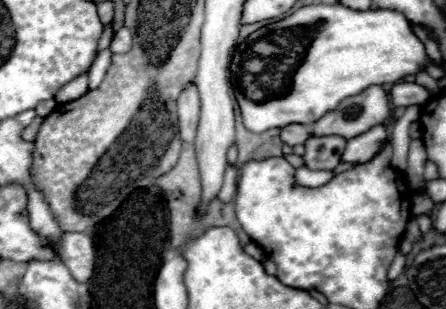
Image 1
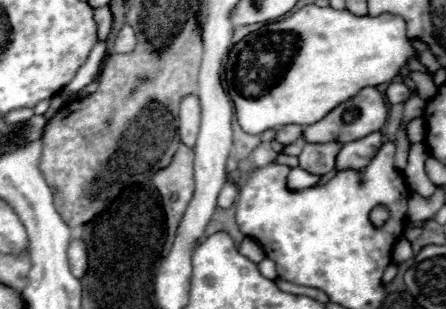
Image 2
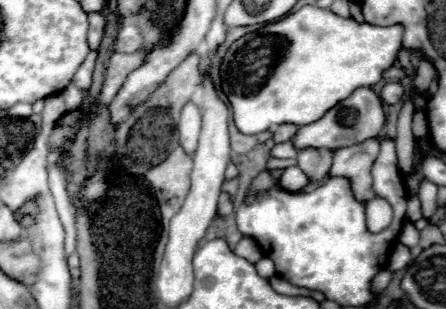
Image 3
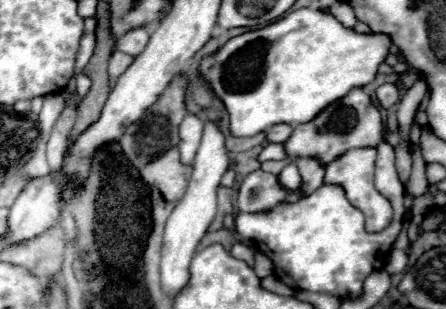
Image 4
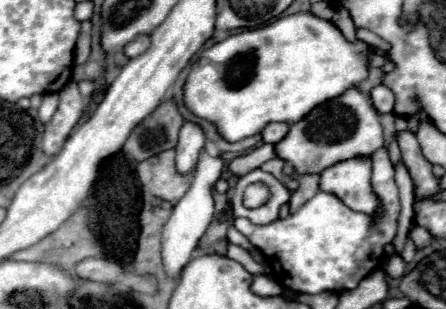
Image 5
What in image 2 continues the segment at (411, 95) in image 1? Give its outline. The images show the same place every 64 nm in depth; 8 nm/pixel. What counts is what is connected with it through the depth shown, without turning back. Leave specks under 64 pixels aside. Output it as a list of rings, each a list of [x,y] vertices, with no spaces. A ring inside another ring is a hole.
[[[390,82],[386,90],[386,98],[390,104],[402,104],[412,96],[412,90],[404,82]]]

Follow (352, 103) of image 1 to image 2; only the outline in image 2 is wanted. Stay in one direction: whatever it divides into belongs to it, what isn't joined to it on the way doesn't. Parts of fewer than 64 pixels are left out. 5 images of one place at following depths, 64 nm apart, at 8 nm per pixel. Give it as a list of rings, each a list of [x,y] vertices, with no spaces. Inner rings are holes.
[[[364,88],[360,90],[356,96],[352,96],[350,100],[342,102],[340,106],[336,106],[332,112],[328,112],[322,120],[318,120],[316,124],[310,124],[304,128],[304,140],[308,142],[352,142],[358,140],[370,132],[376,132],[384,126],[388,118],[388,106],[384,96],[380,94],[378,88]]]

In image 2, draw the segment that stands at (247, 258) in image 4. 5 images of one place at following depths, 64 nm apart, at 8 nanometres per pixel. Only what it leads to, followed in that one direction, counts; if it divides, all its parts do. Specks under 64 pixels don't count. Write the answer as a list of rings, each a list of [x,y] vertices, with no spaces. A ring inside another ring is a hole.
[[[244,238],[244,242],[240,244],[240,254],[244,254],[246,258],[250,258],[252,262],[262,262],[264,260],[264,250],[260,248],[260,244],[256,242],[256,240],[252,240],[252,238]]]

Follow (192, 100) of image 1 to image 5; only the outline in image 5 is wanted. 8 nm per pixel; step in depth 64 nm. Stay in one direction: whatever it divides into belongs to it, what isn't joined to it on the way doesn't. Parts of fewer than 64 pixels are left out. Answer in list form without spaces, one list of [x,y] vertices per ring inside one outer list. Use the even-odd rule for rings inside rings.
[[[184,122],[176,146],[176,170],[180,174],[188,174],[194,170],[204,144],[206,144],[204,130],[194,122]]]

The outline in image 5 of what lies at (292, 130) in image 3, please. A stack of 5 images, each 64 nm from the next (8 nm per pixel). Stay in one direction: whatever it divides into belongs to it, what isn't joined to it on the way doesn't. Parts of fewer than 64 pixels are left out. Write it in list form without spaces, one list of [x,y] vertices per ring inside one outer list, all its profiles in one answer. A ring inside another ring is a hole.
[[[272,122],[268,124],[264,130],[262,130],[262,138],[264,142],[272,142],[272,144],[278,144],[290,130],[290,124],[280,124],[280,122]]]

